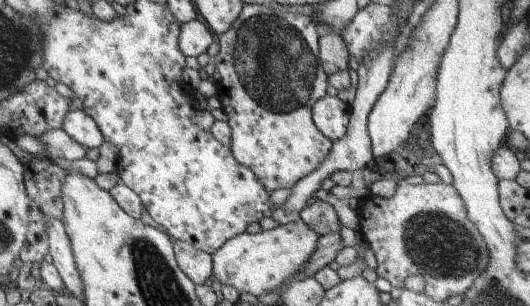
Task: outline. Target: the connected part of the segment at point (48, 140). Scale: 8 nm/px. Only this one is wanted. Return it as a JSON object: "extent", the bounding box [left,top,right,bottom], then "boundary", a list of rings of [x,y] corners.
{"extent":[38,129,86,160],"boundary":[[[48,129],[38,136],[44,145],[42,154],[50,159],[66,158],[80,160],[86,156],[86,150],[81,144],[72,140],[64,129]]]}

